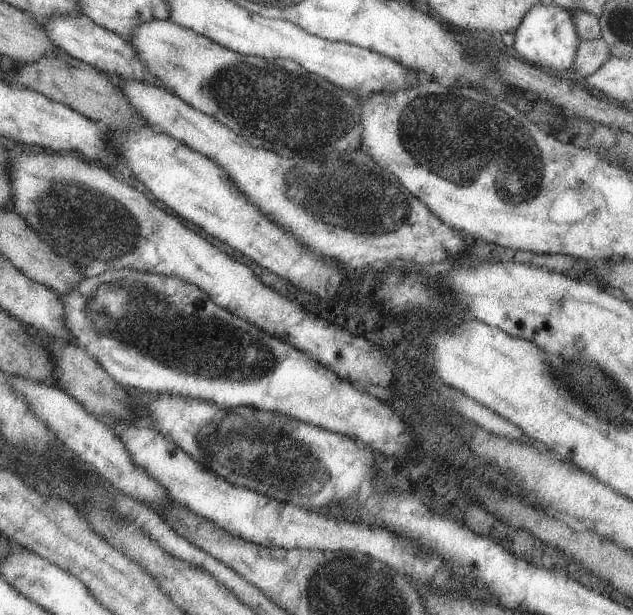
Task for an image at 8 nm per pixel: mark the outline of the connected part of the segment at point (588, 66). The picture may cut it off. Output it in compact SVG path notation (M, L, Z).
M604 40L580 42L570 68L574 70L574 74L580 74L582 78L586 78L586 76L594 74L608 58L610 58L610 50Z

